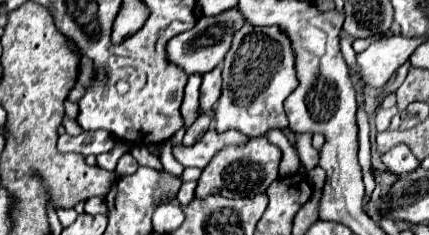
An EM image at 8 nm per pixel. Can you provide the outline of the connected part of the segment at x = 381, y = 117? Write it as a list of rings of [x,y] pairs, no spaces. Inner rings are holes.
[[[394,106],[394,108],[388,108],[388,110],[384,110],[384,108],[378,108],[376,110],[376,128],[382,132],[382,130],[386,130],[388,126],[390,126],[390,120],[392,120],[392,116],[398,112],[398,108]]]

